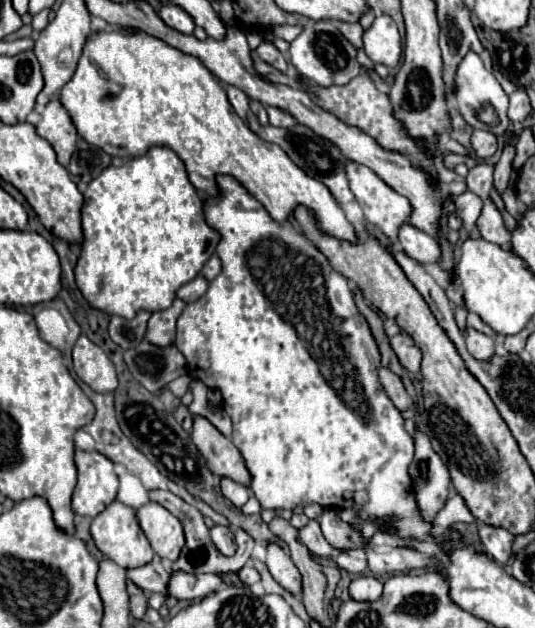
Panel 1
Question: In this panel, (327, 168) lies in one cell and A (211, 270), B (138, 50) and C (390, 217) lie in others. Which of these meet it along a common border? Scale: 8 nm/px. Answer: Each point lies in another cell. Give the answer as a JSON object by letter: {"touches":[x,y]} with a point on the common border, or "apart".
{"A":"apart","B":{"touches":[279,146]},"C":{"touches":[348,183]}}

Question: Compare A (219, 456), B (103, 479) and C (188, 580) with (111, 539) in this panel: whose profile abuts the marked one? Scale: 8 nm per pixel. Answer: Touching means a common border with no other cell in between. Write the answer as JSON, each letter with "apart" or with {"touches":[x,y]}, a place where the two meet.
{"A":"apart","B":{"touches":[104,508]},"C":"apart"}

